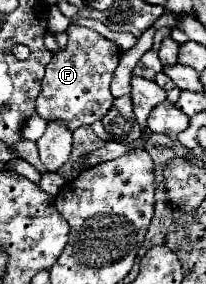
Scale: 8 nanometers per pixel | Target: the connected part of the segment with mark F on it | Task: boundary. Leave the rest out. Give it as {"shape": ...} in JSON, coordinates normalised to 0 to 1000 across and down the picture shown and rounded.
{"shape":[[[345,85],[325,99],[335,148],[316,176],[257,197],[257,211],[218,239],[218,268],[199,282],[199,324],[180,338],[189,408],[228,430],[296,423],[364,458],[413,437],[451,437],[490,423],[549,366],[549,338],[529,324],[529,289],[578,225],[578,169],[413,92]]]}

